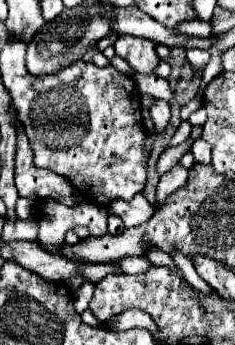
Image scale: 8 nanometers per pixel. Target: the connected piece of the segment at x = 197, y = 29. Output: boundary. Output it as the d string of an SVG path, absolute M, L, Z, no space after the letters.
M185 21L183 25L177 25L177 31L189 37L209 37L213 33L213 27L211 21Z

